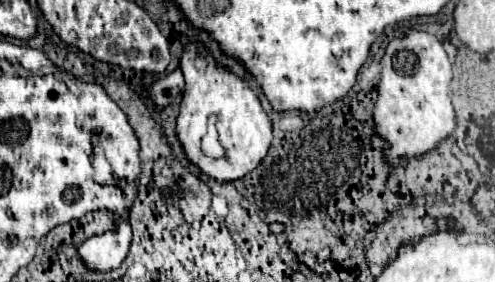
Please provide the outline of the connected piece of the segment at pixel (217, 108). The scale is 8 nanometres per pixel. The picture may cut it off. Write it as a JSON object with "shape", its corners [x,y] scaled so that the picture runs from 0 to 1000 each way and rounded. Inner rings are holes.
{"shape":[[[392,152],[372,160],[368,202],[364,202],[364,245],[372,259],[376,309],[368,330],[356,465],[388,578],[396,578],[412,613],[420,613],[440,642],[473,642],[493,628],[509,599],[517,599],[525,571],[537,557],[549,514],[549,429],[529,387],[517,323],[489,273],[469,259],[461,238],[448,238],[424,181],[416,188],[420,188],[420,238],[412,252],[400,252],[392,230],[396,160]],[[424,408],[438,415],[442,493],[455,532],[455,557],[444,564],[416,557],[404,528],[404,500],[416,479],[416,429]]]}

